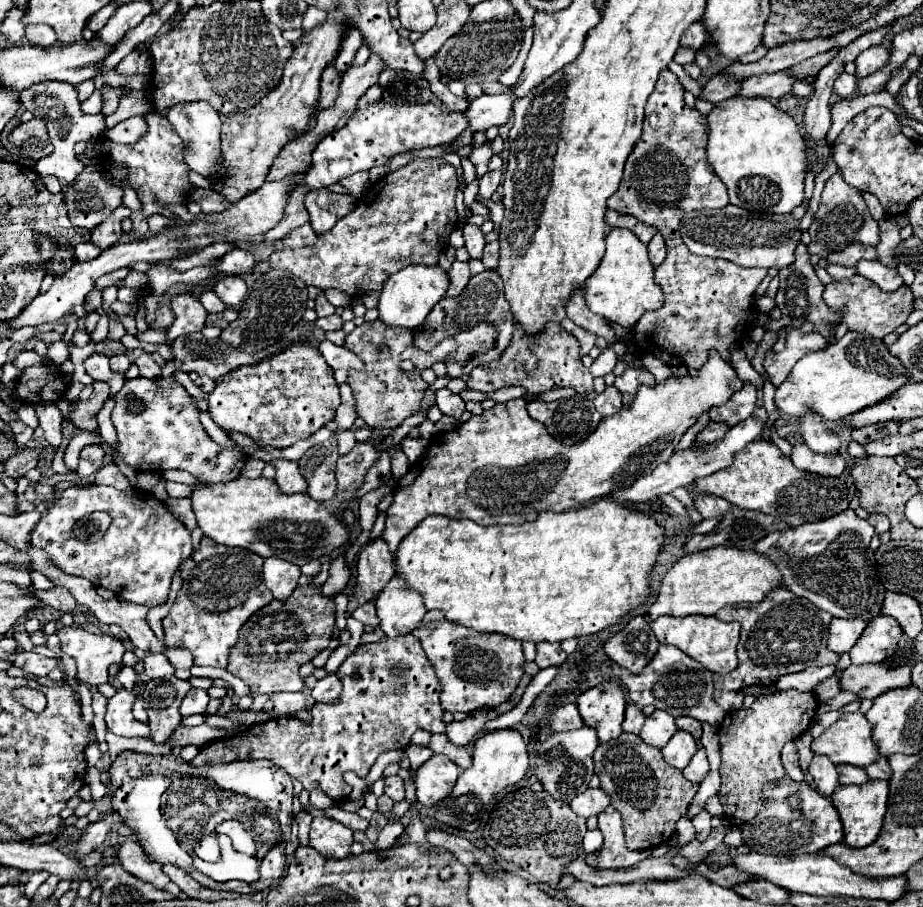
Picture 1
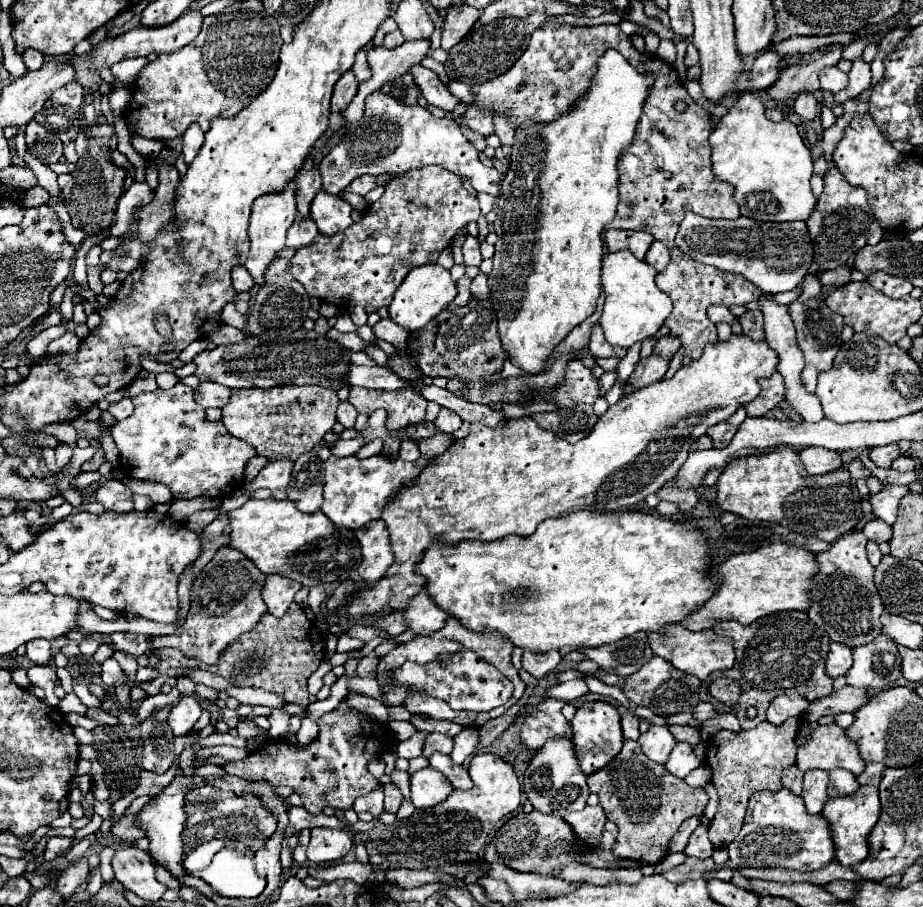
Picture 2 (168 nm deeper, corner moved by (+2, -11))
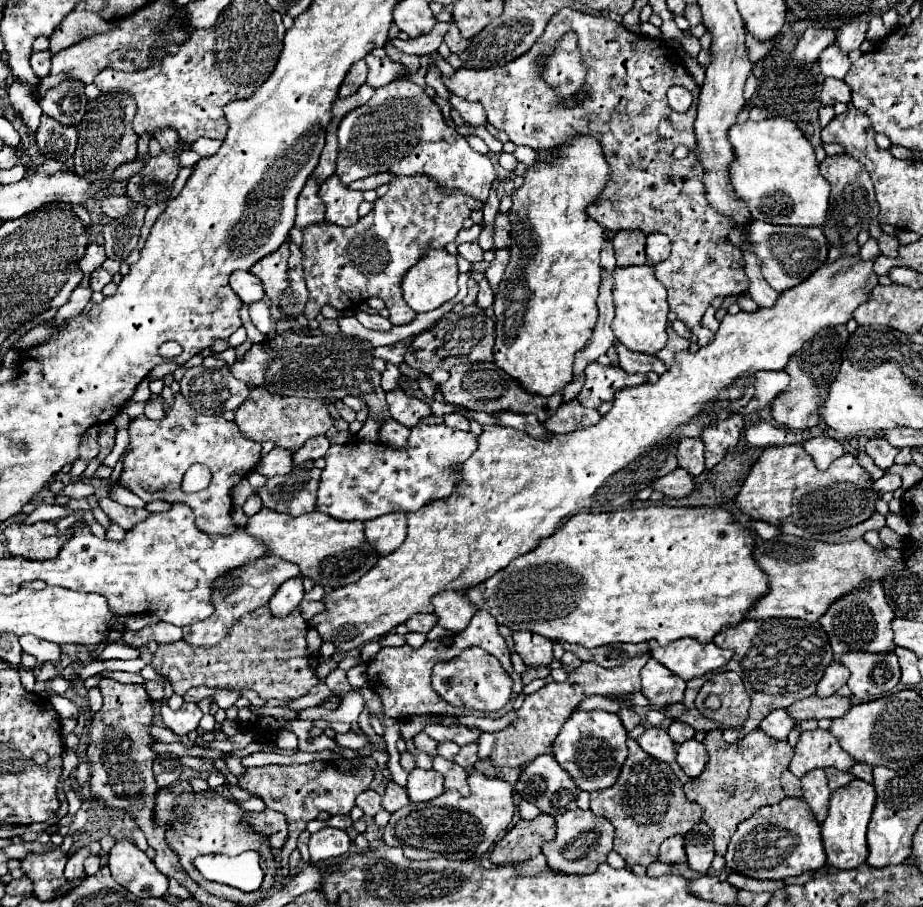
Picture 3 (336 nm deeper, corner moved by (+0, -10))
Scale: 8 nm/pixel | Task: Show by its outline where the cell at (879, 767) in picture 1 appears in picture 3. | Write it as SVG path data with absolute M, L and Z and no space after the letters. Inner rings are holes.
M855 764L853 768L851 768L851 774L855 776L855 778L861 778L863 782L873 782L873 774L871 774L871 770L873 770L873 766L869 766L869 764Z

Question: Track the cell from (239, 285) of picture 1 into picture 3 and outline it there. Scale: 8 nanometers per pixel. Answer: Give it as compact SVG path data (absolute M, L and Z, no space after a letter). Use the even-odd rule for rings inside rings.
M259 300L249 304L249 314L251 314L251 322L255 324L255 328L263 334L267 334L271 330L271 314L269 314L269 304Z

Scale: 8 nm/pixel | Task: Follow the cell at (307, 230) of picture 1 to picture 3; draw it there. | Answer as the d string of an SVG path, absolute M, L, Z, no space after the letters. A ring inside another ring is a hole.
M309 178L305 188L301 190L299 198L297 198L297 220L295 220L295 226L299 230L311 226L311 224L321 224L325 220L325 212L323 212L323 204L317 196L317 190L319 190L319 184Z

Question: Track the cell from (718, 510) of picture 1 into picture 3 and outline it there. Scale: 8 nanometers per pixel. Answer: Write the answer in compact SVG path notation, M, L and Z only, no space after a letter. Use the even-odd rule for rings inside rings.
M677 468L675 472L667 474L667 478L659 478L655 482L653 490L659 490L659 492L663 492L669 498L683 500L683 498L693 494L695 482L693 482L693 476L689 472L685 472L683 468Z

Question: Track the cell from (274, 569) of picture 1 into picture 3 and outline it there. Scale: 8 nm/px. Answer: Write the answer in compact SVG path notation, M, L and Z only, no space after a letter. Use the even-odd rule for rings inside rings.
M297 576L297 578L283 582L283 586L279 586L277 594L269 602L269 610L273 616L283 618L291 610L295 610L301 600L303 600L303 580L301 576Z

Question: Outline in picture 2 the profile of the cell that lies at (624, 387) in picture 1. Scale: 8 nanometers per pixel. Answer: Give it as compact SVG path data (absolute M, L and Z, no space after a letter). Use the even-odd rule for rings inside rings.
M649 355L645 359L639 359L639 363L635 365L633 375L629 377L625 395L635 391L635 389L647 387L647 385L651 385L655 381L661 381L663 375L669 369L669 361L671 361L671 357L659 357L659 355Z

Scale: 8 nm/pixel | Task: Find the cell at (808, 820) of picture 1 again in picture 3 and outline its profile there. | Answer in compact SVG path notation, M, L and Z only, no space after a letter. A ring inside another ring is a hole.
M783 798L773 806L759 808L751 818L743 820L729 842L725 860L727 868L733 872L767 880L785 880L827 864L821 826L801 798Z

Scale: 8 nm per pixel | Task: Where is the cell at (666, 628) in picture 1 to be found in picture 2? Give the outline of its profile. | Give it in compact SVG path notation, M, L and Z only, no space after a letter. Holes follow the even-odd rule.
M671 625L667 629L667 633L659 635L659 633L647 633L649 635L649 645L651 651L659 657L663 657L665 661L669 661L675 669L695 675L697 679L707 679L713 671L727 671L733 667L735 663L735 651L733 651L733 639L717 635L715 631L707 629L707 631L689 631L681 625Z

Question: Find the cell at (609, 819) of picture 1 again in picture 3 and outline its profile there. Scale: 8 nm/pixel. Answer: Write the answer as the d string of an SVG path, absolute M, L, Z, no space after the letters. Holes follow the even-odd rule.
M539 814L535 820L519 820L497 844L495 848L491 850L491 856L489 860L493 864L499 864L499 862L521 862L521 860L527 860L527 858L533 858L541 852L541 844L543 842L551 842L551 834L555 834L555 818L549 816L549 814Z

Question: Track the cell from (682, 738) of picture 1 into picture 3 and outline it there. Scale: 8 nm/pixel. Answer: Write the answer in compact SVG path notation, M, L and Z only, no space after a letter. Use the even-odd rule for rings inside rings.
M687 740L677 748L677 764L687 776L691 778L699 776L703 772L705 762L707 762L707 750L701 742Z

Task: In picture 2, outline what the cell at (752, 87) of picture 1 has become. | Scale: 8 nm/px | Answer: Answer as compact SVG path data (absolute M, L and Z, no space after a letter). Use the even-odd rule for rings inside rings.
M829 45L829 47L815 49L809 55L803 55L795 65L787 67L781 73L779 81L767 91L767 95L773 99L785 99L785 97L791 97L793 93L821 89L819 71L823 67L837 65L841 59L841 53L843 53L843 47Z

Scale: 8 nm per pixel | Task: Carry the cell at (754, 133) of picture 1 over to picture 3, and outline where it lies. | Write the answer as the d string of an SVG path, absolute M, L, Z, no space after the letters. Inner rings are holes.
M767 118L761 122L747 120L733 124L727 134L733 146L733 162L729 168L731 184L735 192L749 206L751 218L769 224L791 224L791 226L821 226L829 208L829 182L819 174L815 150L795 122L787 118Z

